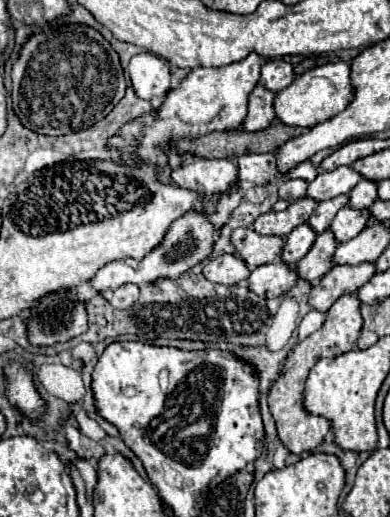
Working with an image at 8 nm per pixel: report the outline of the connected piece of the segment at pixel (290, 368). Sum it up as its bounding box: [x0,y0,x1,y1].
[268,295,362,453]

